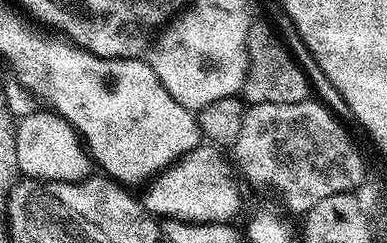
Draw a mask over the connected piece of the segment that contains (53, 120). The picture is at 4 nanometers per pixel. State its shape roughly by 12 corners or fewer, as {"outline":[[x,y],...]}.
{"outline":[[53,110],[18,119],[26,179],[92,175],[82,137]]}

